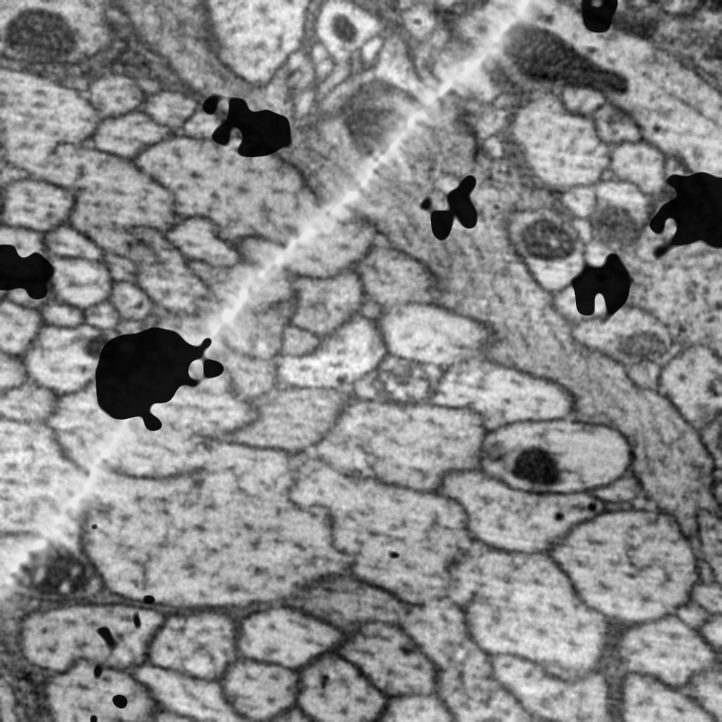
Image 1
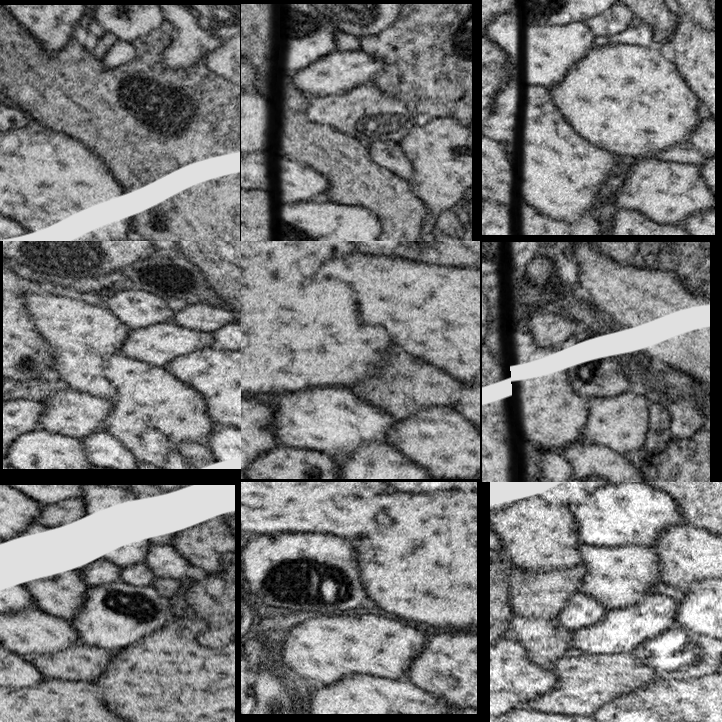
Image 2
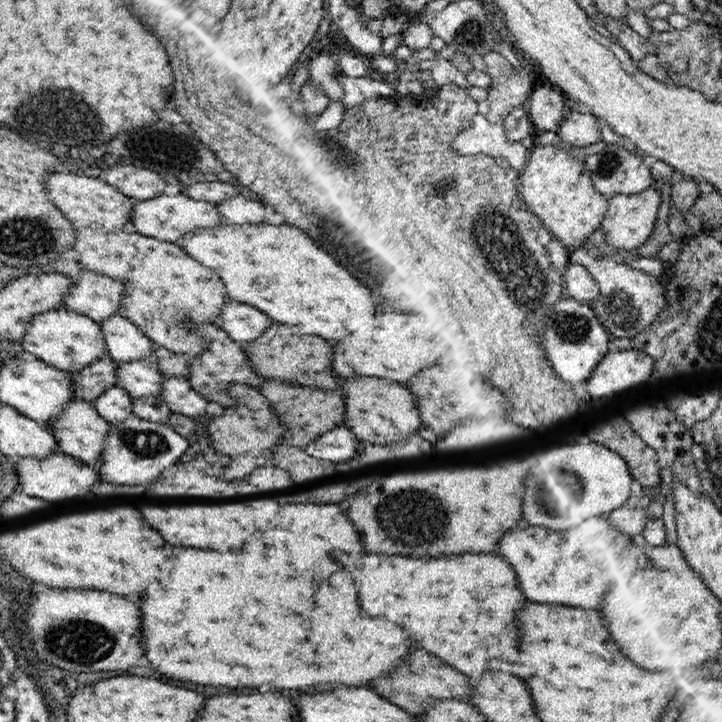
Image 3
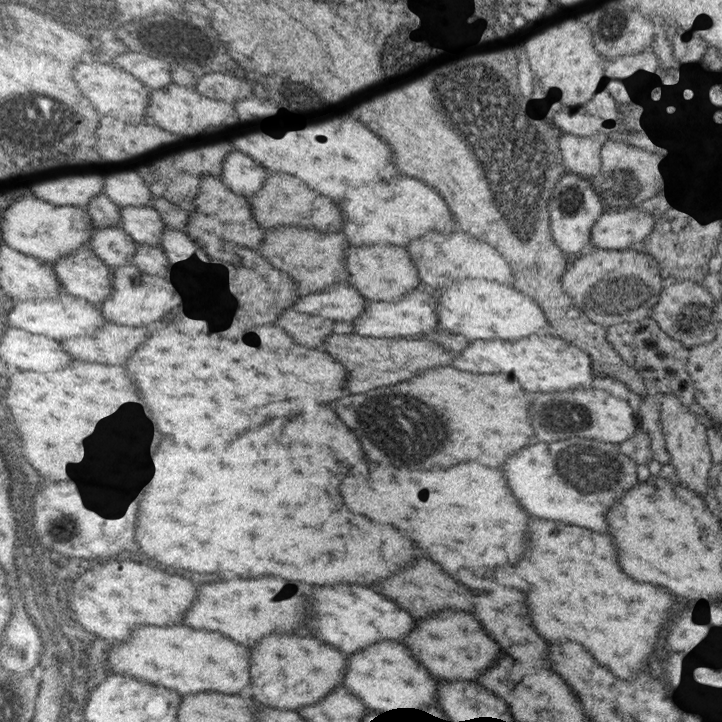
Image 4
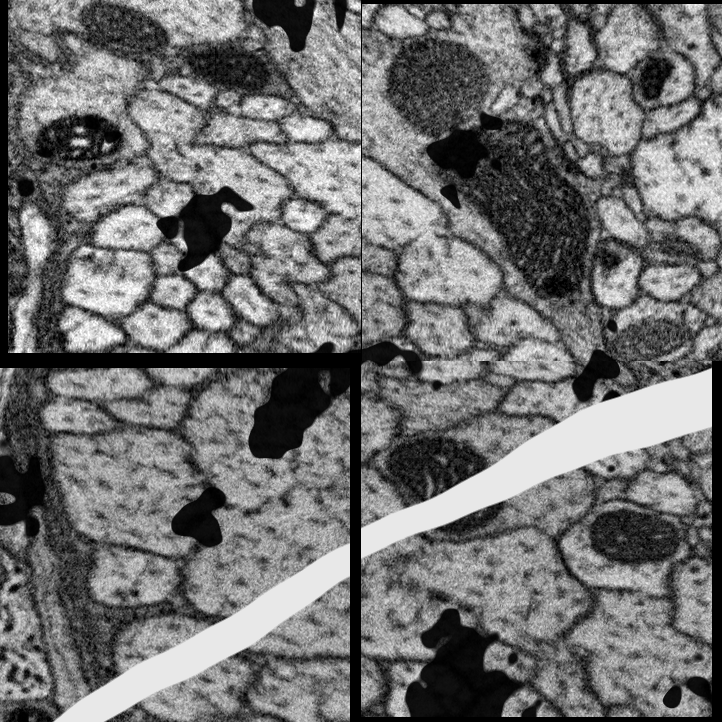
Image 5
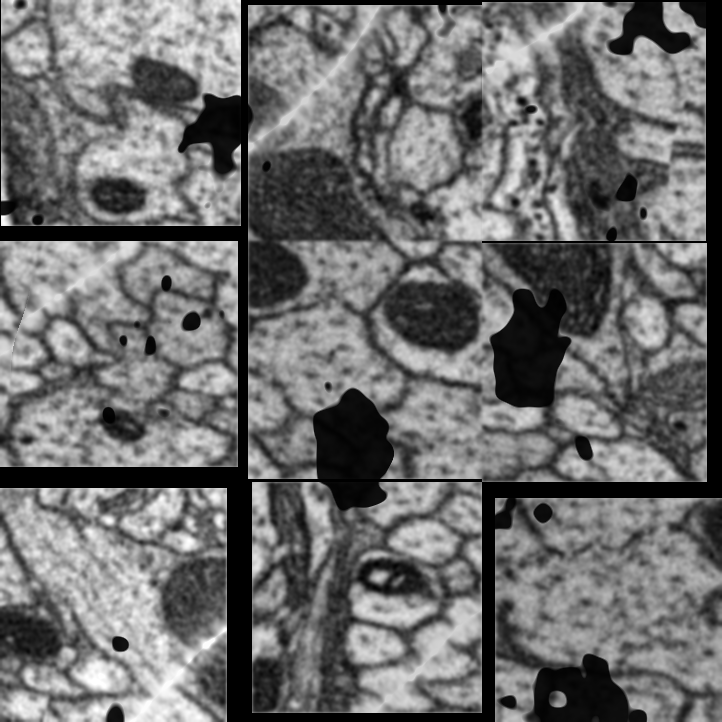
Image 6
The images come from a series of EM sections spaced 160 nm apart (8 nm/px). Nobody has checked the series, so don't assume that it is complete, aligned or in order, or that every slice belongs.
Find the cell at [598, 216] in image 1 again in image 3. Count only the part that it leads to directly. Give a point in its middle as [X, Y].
[628, 301]

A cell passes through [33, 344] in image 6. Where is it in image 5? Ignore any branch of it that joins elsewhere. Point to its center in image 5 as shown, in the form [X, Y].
[210, 311]

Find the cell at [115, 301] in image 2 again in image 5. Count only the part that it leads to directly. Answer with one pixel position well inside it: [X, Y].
[196, 92]

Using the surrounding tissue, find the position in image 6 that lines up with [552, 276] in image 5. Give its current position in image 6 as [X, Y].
[572, 313]

